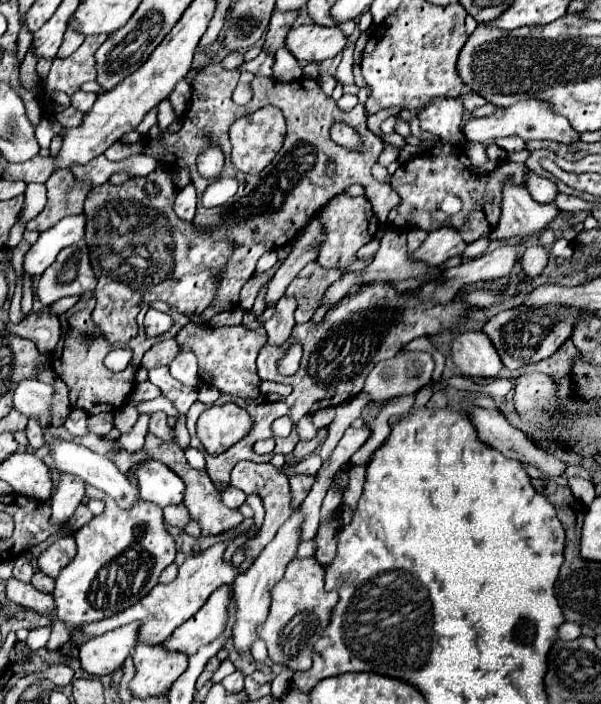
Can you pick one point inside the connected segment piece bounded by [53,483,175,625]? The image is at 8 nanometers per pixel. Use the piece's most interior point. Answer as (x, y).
(120, 554)

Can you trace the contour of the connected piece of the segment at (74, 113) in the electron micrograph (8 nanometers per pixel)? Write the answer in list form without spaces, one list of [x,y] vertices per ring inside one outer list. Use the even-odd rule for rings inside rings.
[[[68,107],[63,112],[56,115],[57,120],[64,128],[77,127],[81,124],[84,114],[79,110]]]

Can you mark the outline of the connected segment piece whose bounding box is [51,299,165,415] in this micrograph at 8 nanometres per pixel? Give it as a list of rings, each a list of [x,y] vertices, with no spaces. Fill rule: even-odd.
[[[91,299],[87,301],[79,301],[75,303],[69,311],[65,311],[63,315],[59,315],[61,321],[61,341],[57,343],[57,349],[53,353],[53,361],[51,367],[57,373],[57,377],[69,387],[69,403],[73,409],[83,409],[89,415],[97,415],[103,411],[117,411],[129,397],[129,393],[133,391],[133,377],[135,371],[141,365],[141,357],[143,353],[155,345],[157,341],[161,341],[165,335],[157,335],[157,339],[149,339],[145,337],[145,333],[141,331],[141,335],[135,339],[135,343],[125,343],[123,349],[131,349],[133,351],[133,359],[129,363],[129,367],[121,373],[109,371],[103,363],[105,355],[109,353],[109,343],[105,339],[101,339],[101,333],[97,331],[97,327],[91,321]]]

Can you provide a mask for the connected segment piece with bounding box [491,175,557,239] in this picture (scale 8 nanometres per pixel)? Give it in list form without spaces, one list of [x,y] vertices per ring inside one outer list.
[[[511,175],[503,183],[501,219],[491,239],[511,239],[517,235],[533,235],[549,225],[557,215],[553,203],[537,203],[523,185],[513,183]]]

